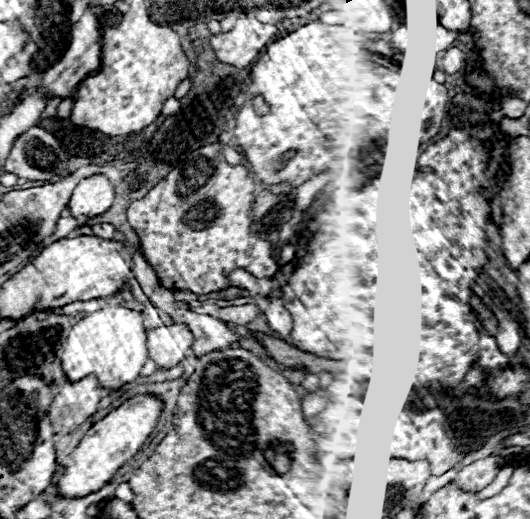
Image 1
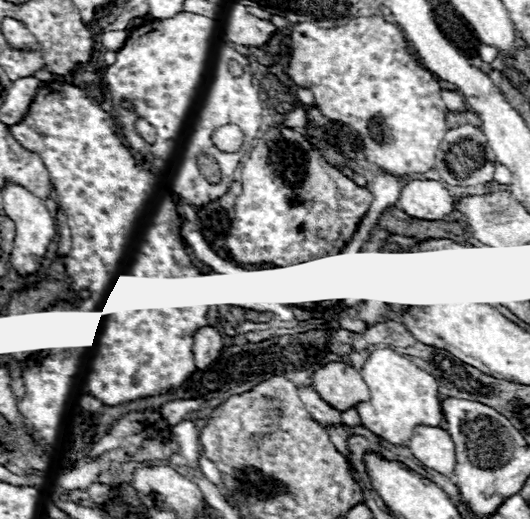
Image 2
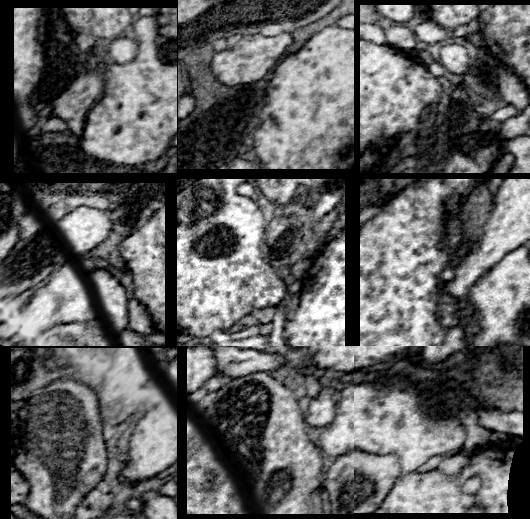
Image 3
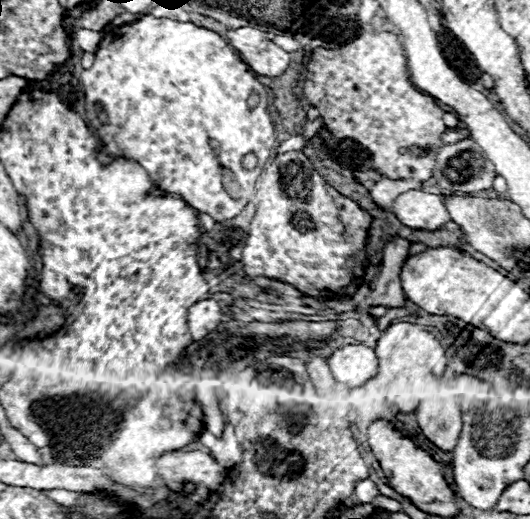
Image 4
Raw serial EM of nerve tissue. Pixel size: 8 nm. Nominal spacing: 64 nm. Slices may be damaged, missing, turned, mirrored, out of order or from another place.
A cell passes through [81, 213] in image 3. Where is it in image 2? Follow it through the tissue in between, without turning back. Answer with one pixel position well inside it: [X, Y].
[424, 200]

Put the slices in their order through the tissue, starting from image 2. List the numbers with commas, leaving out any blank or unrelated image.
2, 4, 1, 3

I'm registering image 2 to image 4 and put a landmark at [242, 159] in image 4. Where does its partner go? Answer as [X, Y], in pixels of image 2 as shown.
[221, 133]

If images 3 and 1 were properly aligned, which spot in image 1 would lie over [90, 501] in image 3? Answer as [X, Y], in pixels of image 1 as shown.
[40, 506]

